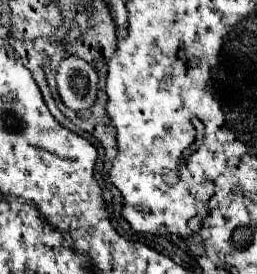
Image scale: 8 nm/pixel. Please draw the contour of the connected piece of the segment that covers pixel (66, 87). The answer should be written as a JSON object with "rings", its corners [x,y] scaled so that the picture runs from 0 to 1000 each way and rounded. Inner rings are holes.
{"rings":[[[268,204],[222,255],[222,321],[261,394],[339,401],[377,372],[377,263],[346,226]]]}

